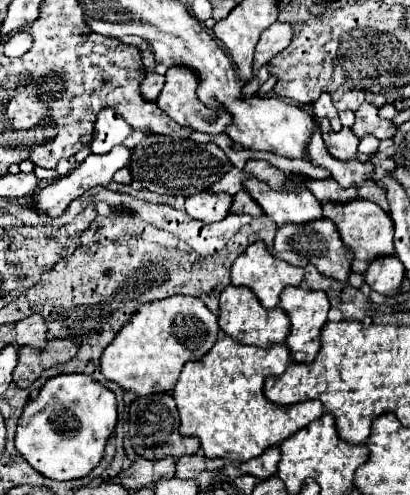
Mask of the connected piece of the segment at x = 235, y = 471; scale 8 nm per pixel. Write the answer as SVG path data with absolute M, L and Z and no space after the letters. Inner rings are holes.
M269 447L261 457L251 459L247 463L229 463L227 469L223 469L225 475L237 477L237 475L253 475L257 479L269 479L277 473L277 463L281 459L279 447Z

